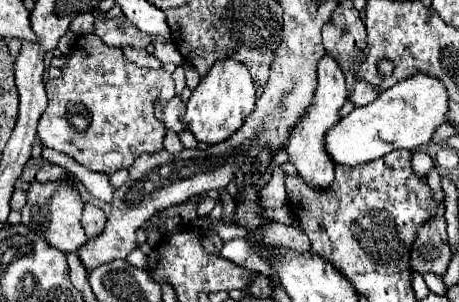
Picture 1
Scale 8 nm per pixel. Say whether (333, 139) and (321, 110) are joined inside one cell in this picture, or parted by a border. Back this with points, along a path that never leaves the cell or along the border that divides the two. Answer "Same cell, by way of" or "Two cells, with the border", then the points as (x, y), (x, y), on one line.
Two cells, with the border (335, 165), (331, 163), (330, 156), (326, 154), (326, 151), (323, 151), (323, 135), (332, 126), (338, 124), (341, 117)

